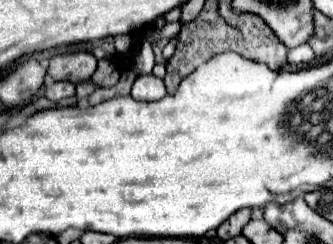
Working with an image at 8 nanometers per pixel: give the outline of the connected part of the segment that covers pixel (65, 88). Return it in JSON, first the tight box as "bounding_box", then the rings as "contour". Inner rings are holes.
{"bounding_box":[46,82,76,100],"contour":[[[52,82],[48,88],[46,88],[46,98],[48,100],[62,100],[62,98],[68,98],[68,96],[76,96],[76,90],[74,90],[74,84],[72,82]]]}

